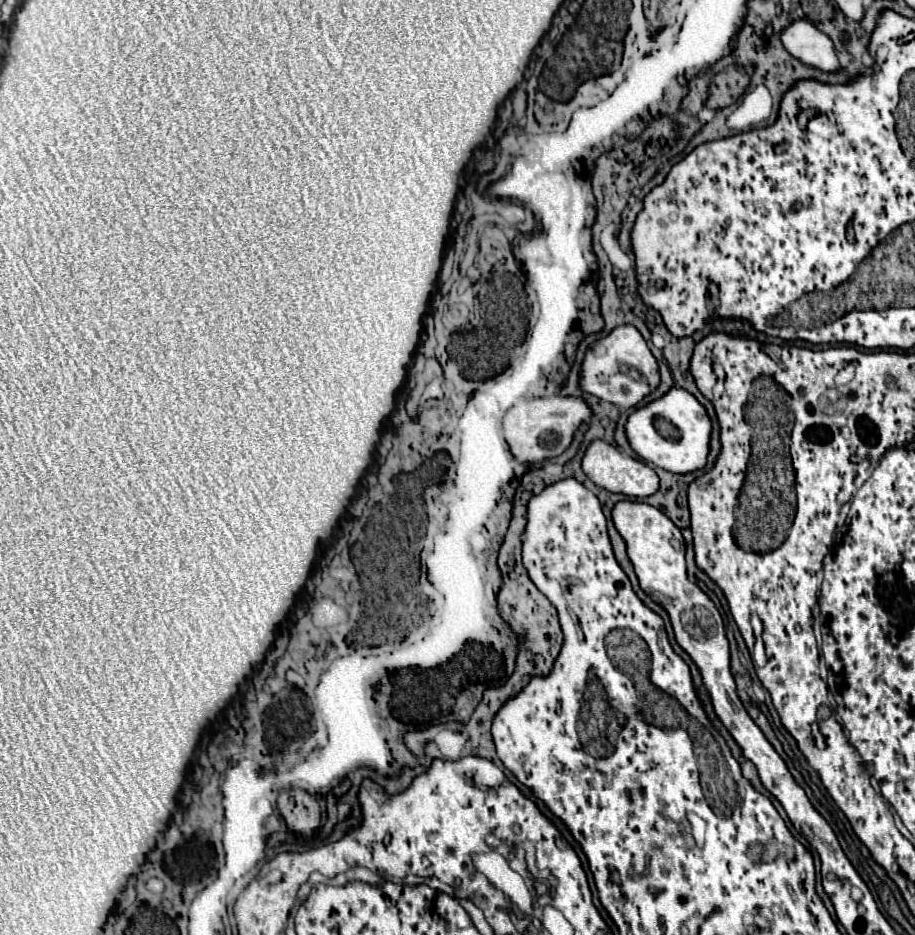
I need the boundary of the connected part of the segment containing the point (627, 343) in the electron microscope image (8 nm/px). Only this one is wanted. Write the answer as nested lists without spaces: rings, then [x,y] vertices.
[[[619,326],[593,344],[581,368],[581,390],[621,408],[637,406],[645,396],[657,390],[659,382],[659,364],[635,326]]]

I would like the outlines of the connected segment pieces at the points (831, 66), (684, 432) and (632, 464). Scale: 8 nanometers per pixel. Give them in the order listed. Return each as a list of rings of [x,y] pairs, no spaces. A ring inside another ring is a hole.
[[[797,20],[781,32],[781,42],[791,56],[821,72],[839,72],[841,64],[831,38],[819,32],[809,20]]]
[[[671,388],[663,398],[633,412],[627,420],[625,432],[631,448],[647,462],[675,472],[689,474],[705,468],[709,442],[711,442],[711,418],[699,400],[683,388]]]
[[[593,440],[583,456],[583,472],[587,478],[597,484],[603,490],[615,492],[615,494],[625,494],[633,498],[647,498],[657,492],[659,478],[653,468],[649,468],[645,462],[639,462],[631,456],[623,456],[615,446],[603,442],[603,440]]]

